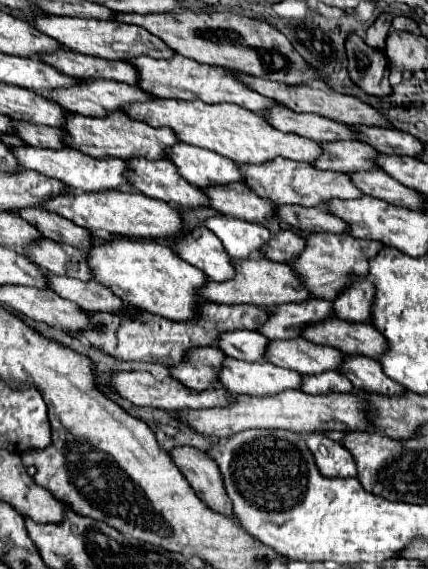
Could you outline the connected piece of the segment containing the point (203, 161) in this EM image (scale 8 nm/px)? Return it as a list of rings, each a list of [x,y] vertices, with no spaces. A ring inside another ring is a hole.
[[[179,142],[167,150],[167,156],[171,156],[169,160],[179,168],[179,174],[199,188],[243,182],[241,166],[211,150]]]

